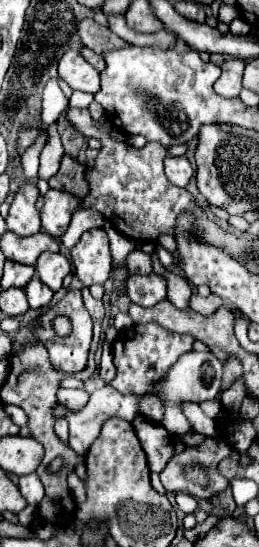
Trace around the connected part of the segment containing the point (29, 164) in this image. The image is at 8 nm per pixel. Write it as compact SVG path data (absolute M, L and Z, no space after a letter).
M40 135L40 137L24 151L24 155L22 155L22 167L24 167L24 175L26 175L28 181L36 179L36 175L38 175L38 155L40 155L40 151L42 151L42 147L44 147L44 141L46 141L46 137Z

